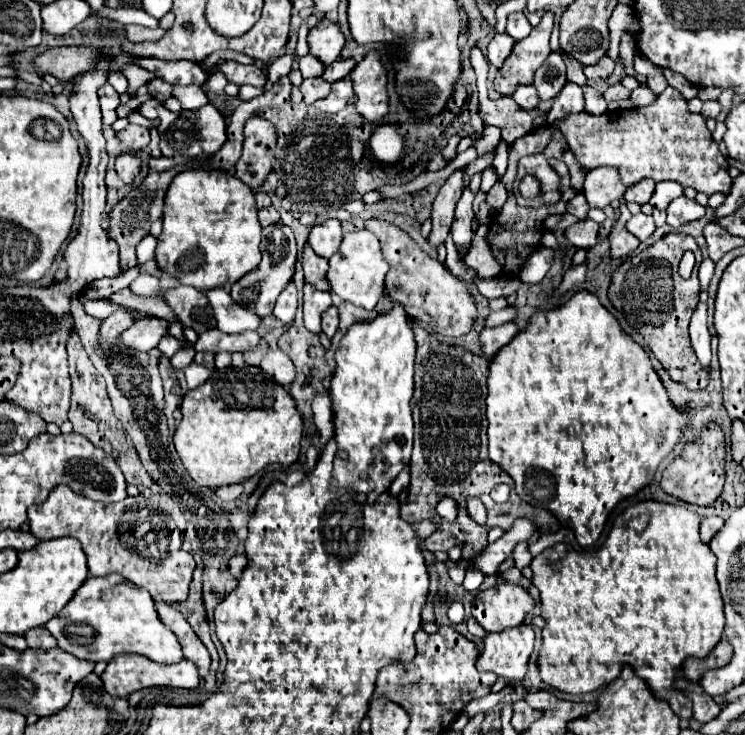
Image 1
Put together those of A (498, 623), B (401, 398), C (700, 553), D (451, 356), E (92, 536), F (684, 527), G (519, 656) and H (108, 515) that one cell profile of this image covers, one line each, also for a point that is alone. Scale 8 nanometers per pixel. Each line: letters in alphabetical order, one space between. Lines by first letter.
A
B
C F
D
E H
G

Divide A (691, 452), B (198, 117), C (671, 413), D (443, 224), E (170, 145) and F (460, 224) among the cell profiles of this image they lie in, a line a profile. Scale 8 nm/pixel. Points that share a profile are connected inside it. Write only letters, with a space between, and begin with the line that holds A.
A
B E
C
D
F

